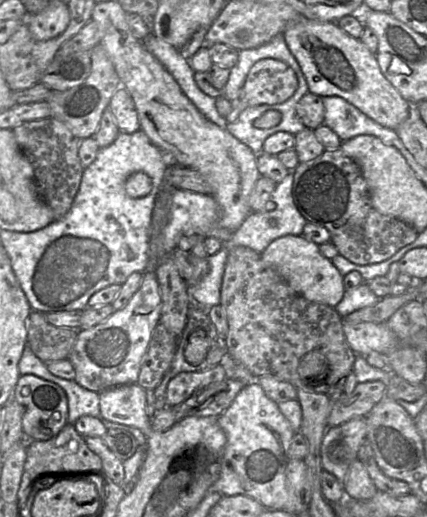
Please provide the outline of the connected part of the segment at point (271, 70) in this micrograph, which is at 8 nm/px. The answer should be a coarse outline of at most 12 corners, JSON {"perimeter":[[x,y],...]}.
{"perimeter":[[271,58],[249,70],[225,118],[284,103],[297,87],[288,64]]}

